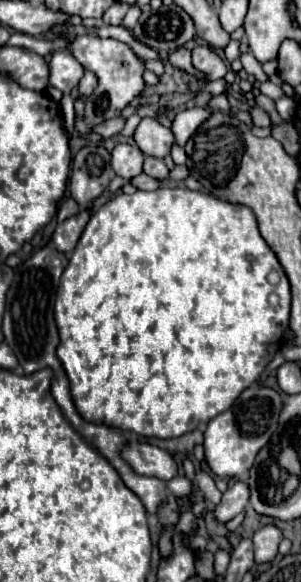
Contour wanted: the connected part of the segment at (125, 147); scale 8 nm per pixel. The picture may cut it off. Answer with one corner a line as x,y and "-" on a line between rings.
118,143
112,149
112,169
126,181
142,173
142,163
144,163
144,153
136,145

